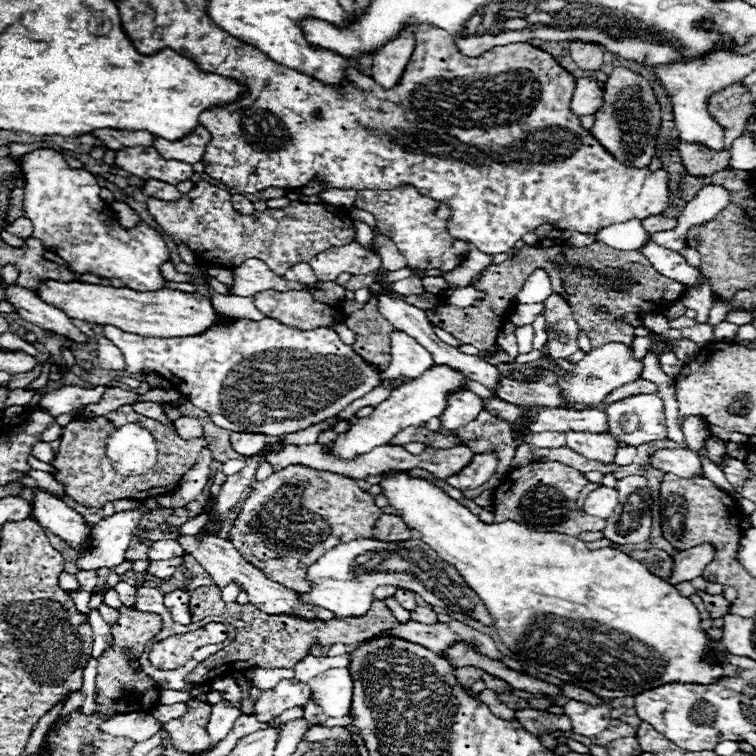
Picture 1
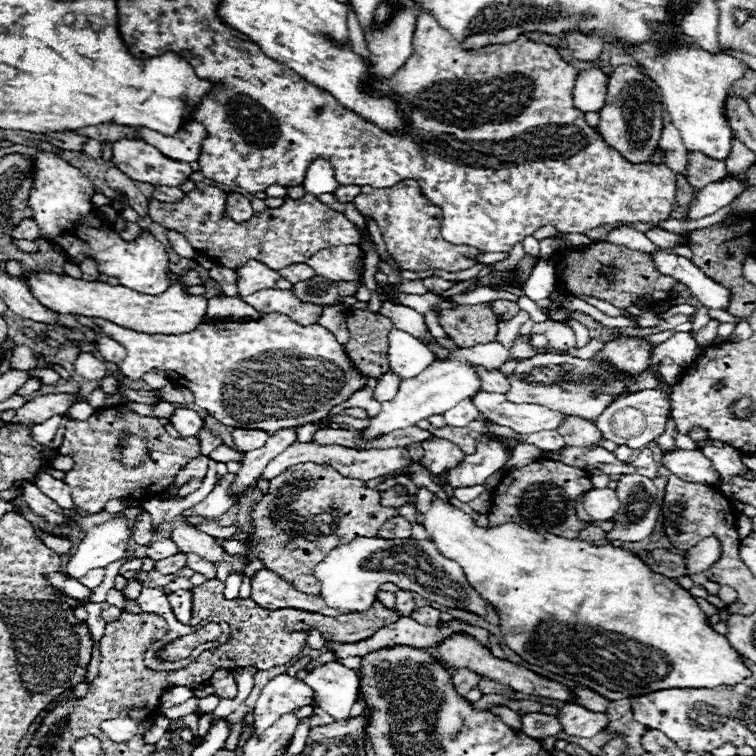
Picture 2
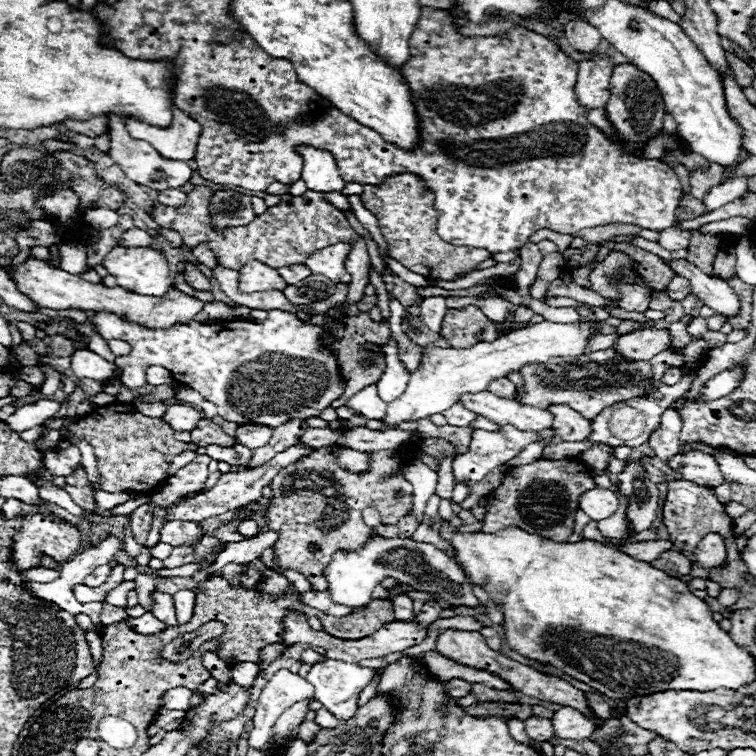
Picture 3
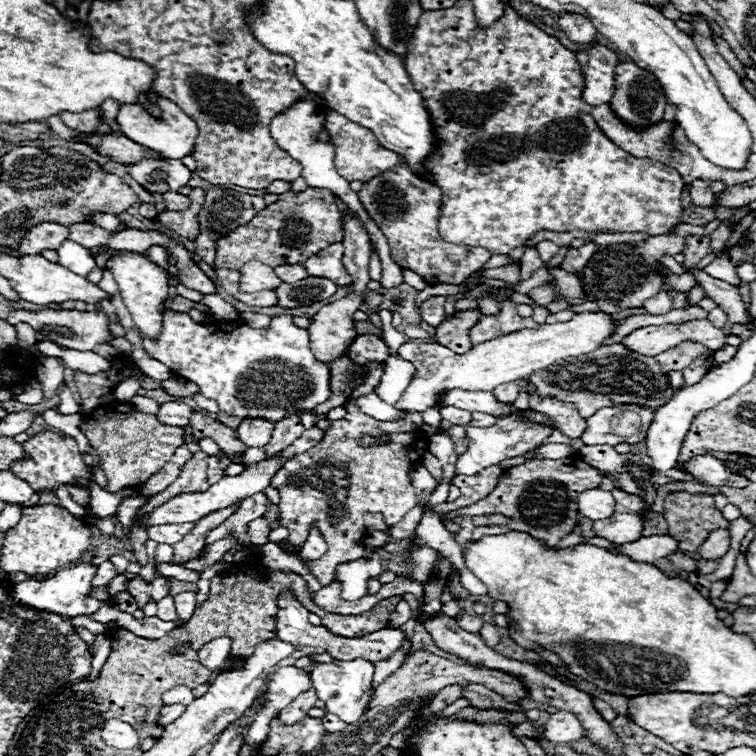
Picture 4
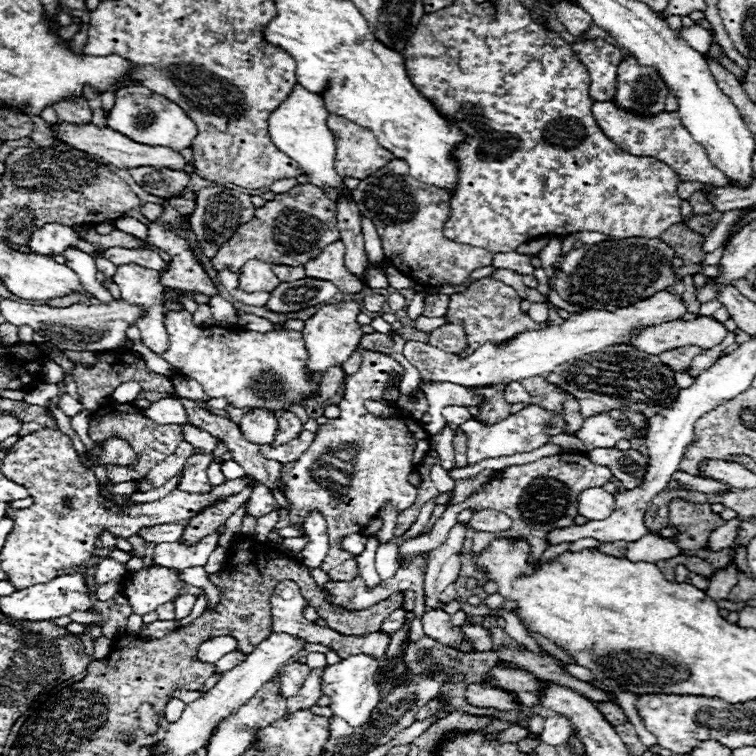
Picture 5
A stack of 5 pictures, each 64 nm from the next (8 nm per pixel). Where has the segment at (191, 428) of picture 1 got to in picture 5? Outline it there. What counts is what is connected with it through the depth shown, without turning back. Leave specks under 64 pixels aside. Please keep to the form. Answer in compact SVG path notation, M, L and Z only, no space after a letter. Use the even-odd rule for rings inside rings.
M176 398L156 400L150 408L144 410L144 416L156 424L186 424L188 422L186 408Z

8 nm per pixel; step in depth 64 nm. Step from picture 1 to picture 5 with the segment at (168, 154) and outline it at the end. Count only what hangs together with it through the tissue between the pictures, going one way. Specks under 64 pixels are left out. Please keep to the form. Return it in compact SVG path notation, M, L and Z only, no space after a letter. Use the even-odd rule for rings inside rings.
M126 86L116 92L116 104L108 116L108 128L132 138L134 142L144 142L148 146L168 146L176 152L190 148L196 136L196 124L178 104L154 94L144 86Z

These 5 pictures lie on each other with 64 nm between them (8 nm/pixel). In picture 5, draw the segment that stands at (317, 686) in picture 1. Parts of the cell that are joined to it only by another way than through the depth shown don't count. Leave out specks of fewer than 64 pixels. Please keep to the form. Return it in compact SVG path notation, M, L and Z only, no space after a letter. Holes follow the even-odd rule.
M366 654L350 656L346 660L340 660L338 664L326 666L322 674L322 696L330 698L332 712L348 722L352 728L360 728L370 720L372 710L380 702L380 692L374 684L374 674L378 668L378 660L370 658Z

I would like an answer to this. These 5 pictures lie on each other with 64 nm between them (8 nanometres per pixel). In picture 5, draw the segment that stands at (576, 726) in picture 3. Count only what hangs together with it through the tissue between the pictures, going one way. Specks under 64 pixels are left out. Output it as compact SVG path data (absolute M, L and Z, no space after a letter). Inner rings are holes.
M556 714L556 716L546 718L544 730L540 732L538 738L540 738L540 742L544 742L544 744L560 746L560 744L566 744L572 734L576 734L576 728L572 726L572 720L570 720L568 716Z

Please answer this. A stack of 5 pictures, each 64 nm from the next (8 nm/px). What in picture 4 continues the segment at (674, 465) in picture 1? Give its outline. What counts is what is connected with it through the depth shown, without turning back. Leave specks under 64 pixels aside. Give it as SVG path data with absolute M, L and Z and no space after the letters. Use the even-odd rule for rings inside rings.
M702 454L700 458L692 458L692 462L684 462L684 464L676 464L676 468L692 474L696 480L700 480L706 486L736 486L736 488L744 488L750 482L744 476L732 474L724 468L722 460L710 456L710 454Z

